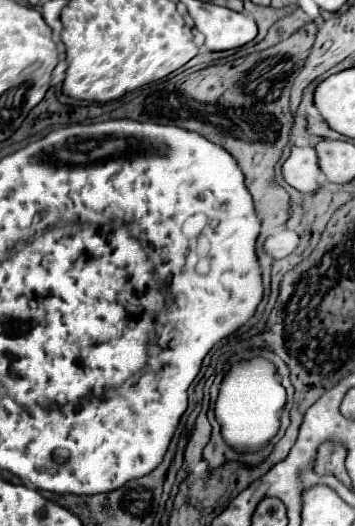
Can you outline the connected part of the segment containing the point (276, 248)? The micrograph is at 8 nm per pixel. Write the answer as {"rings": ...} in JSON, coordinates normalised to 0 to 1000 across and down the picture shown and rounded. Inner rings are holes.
{"rings":[[[789,437],[789,441],[766,445],[761,452],[749,452],[744,471],[749,471],[749,479],[772,494],[789,494],[789,490],[823,483],[828,471],[839,468],[839,460],[845,460],[845,449],[834,441],[823,441],[823,437]]]}

